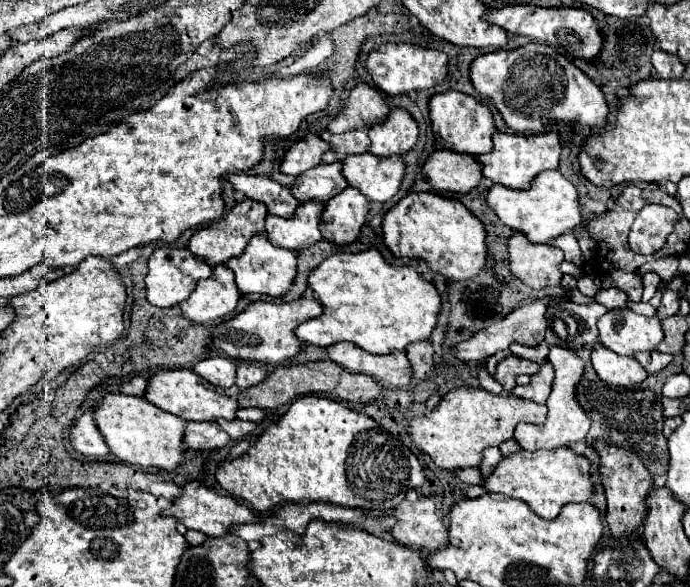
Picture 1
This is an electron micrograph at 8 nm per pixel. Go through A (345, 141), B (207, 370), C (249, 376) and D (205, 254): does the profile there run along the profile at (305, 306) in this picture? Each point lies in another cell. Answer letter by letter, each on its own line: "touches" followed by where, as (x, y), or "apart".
A: apart
B: touches (229, 357)
C: touches (253, 362)
D: apart

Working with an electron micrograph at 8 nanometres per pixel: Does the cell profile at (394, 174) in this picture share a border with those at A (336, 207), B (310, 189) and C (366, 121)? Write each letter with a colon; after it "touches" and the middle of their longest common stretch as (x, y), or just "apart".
A: touches (361, 192)
B: touches (343, 174)
C: apart

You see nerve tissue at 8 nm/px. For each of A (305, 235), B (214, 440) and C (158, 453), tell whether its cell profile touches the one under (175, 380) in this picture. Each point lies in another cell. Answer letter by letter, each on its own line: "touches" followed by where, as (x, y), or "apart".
A: apart
B: touches (201, 421)
C: touches (165, 410)

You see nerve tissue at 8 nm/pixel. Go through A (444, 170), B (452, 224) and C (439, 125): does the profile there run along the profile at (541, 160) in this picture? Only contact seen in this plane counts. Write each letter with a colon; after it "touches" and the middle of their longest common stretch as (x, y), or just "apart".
A: touches (480, 165)
B: apart
C: touches (492, 143)

